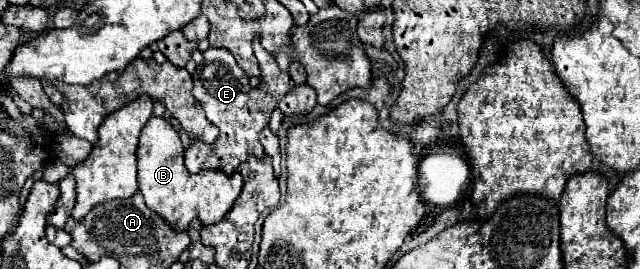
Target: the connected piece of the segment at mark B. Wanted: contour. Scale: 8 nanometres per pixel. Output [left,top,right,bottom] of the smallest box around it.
[137,117,243,231]

